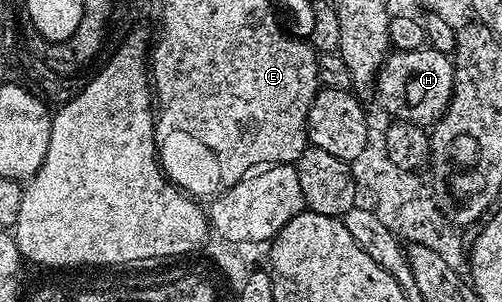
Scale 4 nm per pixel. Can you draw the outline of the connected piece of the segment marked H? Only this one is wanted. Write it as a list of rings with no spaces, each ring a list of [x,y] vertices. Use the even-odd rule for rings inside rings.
[[[429,47],[416,51],[395,50],[386,58],[378,74],[376,97],[395,120],[430,125],[437,121],[454,94],[453,60]]]

